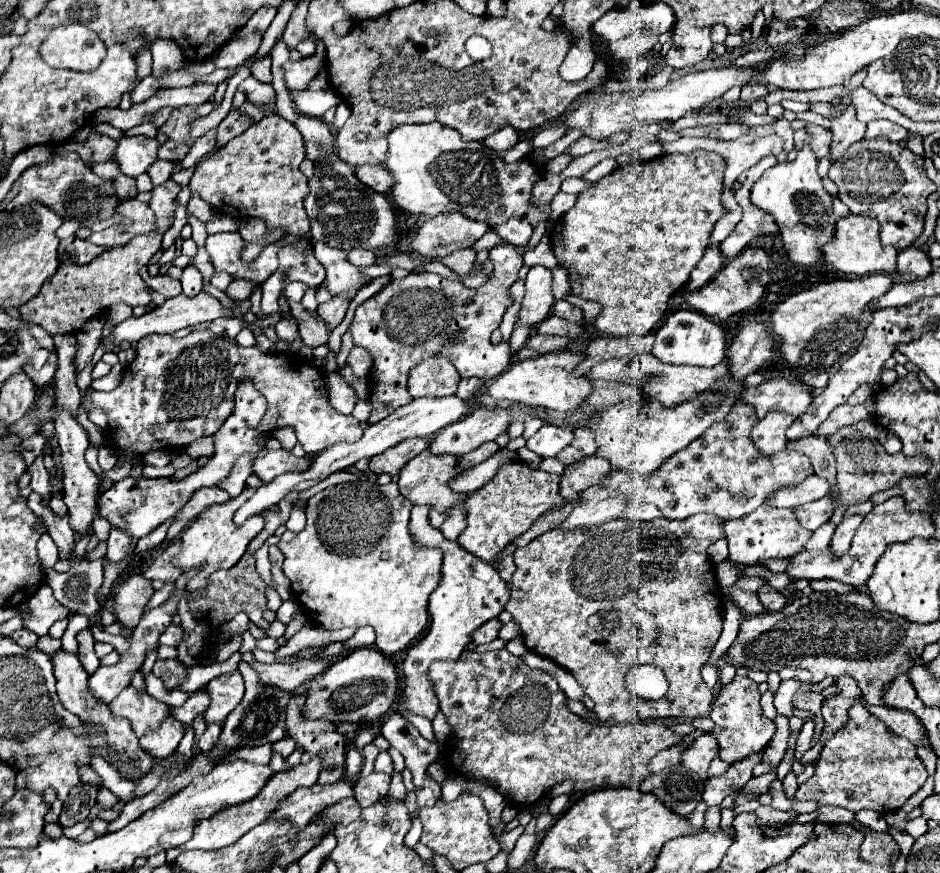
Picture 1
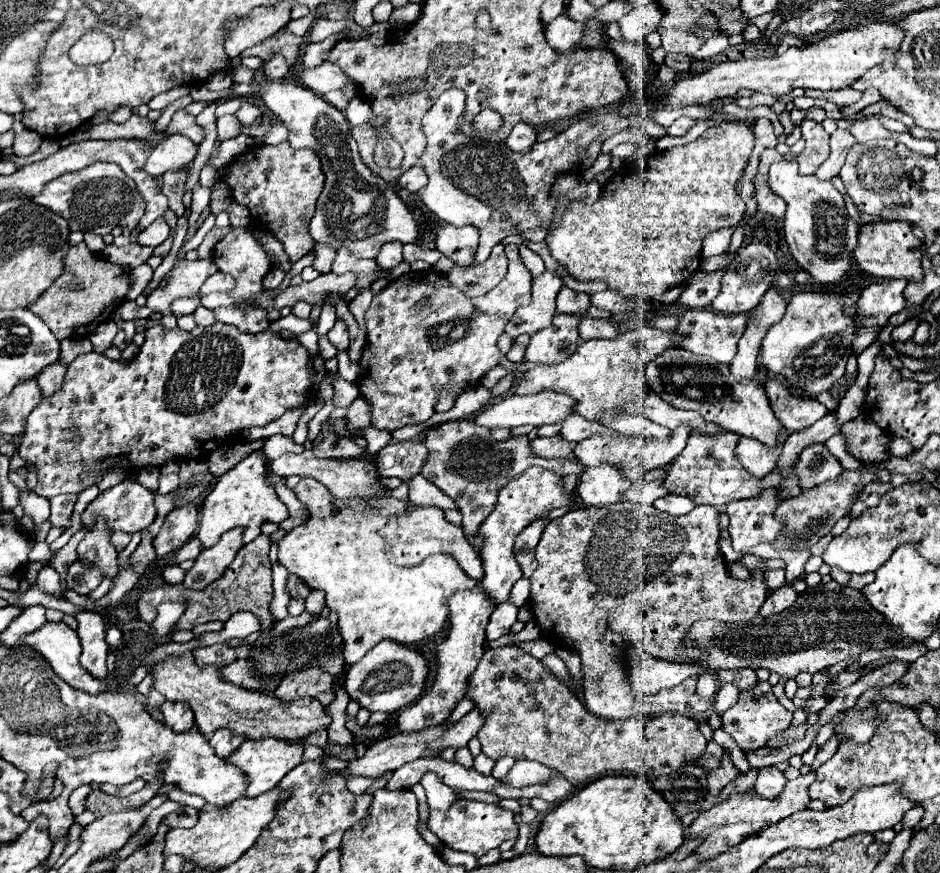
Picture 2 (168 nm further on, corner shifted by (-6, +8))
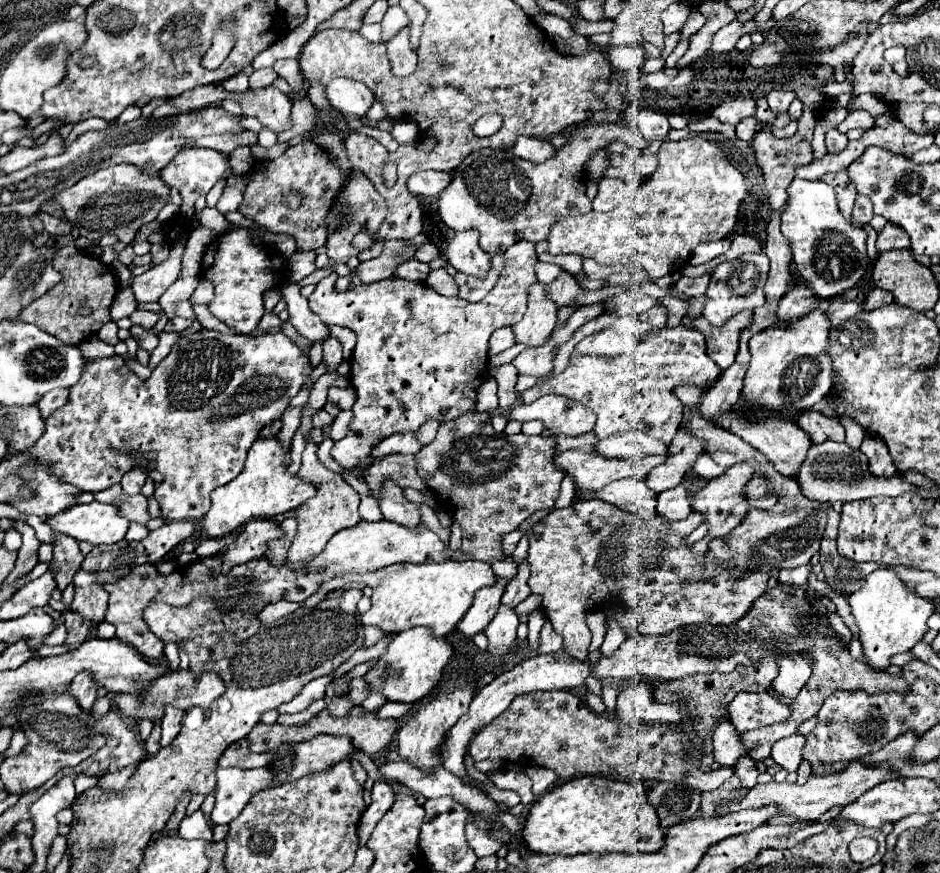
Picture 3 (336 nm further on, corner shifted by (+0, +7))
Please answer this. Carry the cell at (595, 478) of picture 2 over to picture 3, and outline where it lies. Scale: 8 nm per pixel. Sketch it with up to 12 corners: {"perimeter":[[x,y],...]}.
{"perimeter":[[619,479],[595,497],[637,517],[657,515],[657,493],[637,479]]}

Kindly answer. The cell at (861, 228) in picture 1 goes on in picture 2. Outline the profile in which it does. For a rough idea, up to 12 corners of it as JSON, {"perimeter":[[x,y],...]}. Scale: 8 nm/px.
{"perimeter":[[907,222],[859,226],[855,262],[877,278],[921,280]]}

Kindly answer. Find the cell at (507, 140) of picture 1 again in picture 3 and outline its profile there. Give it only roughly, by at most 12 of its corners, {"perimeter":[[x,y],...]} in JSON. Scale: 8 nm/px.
{"perimeter":[[519,137],[515,157],[549,161],[557,149],[547,139]]}

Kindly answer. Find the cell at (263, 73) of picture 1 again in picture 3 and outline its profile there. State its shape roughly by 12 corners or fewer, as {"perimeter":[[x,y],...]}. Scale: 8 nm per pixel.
{"perimeter":[[259,69],[249,77],[251,89],[269,87],[277,73]]}

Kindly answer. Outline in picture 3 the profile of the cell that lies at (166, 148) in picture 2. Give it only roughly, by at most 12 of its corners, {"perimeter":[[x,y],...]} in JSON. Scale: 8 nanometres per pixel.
{"perimeter":[[215,149],[181,151],[161,179],[193,203],[229,169],[229,155]]}

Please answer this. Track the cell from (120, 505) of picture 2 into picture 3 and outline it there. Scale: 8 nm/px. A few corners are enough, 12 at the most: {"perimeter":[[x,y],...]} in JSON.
{"perimeter":[[73,505],[45,523],[91,545],[119,543],[117,507]]}

